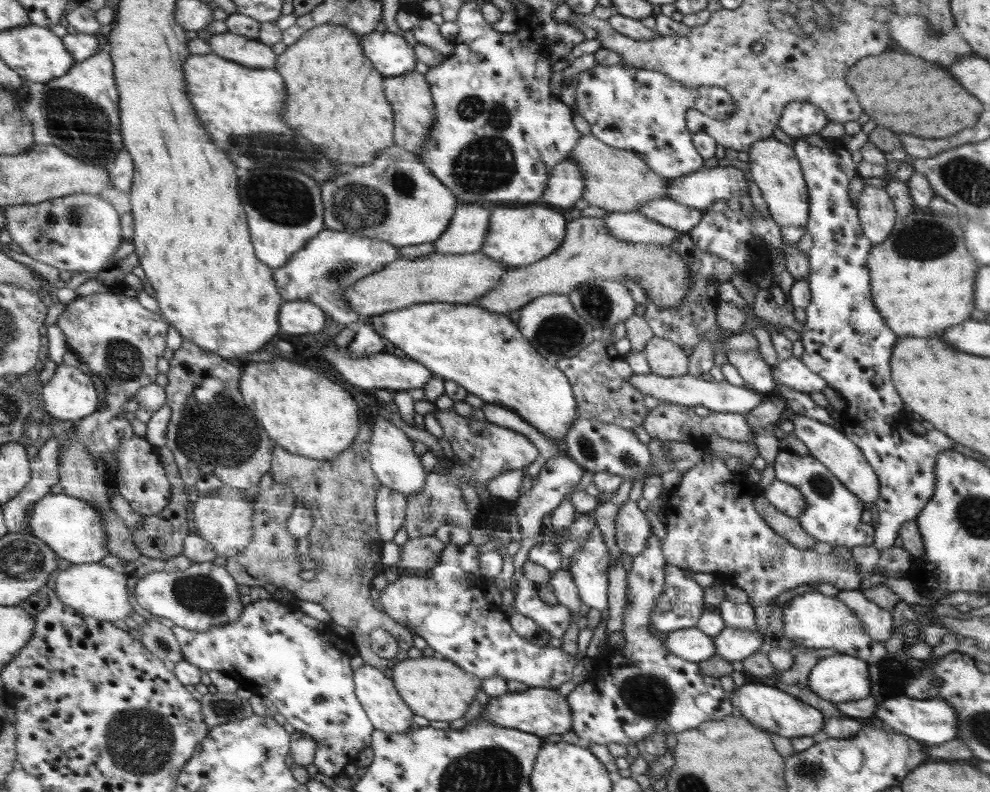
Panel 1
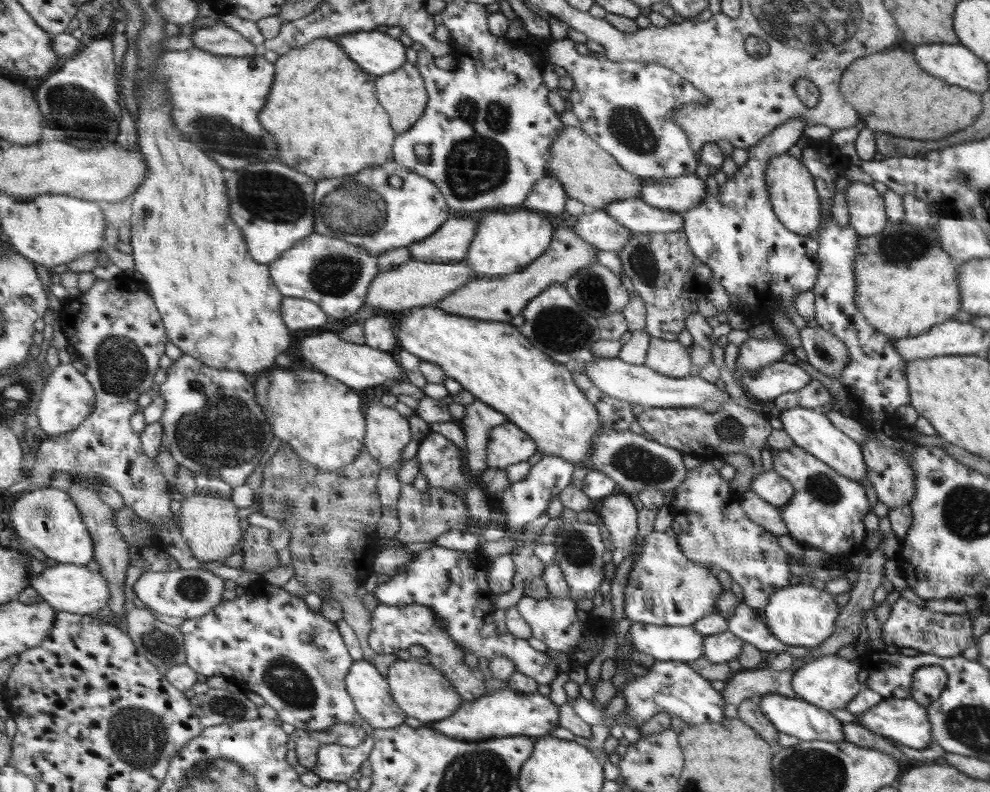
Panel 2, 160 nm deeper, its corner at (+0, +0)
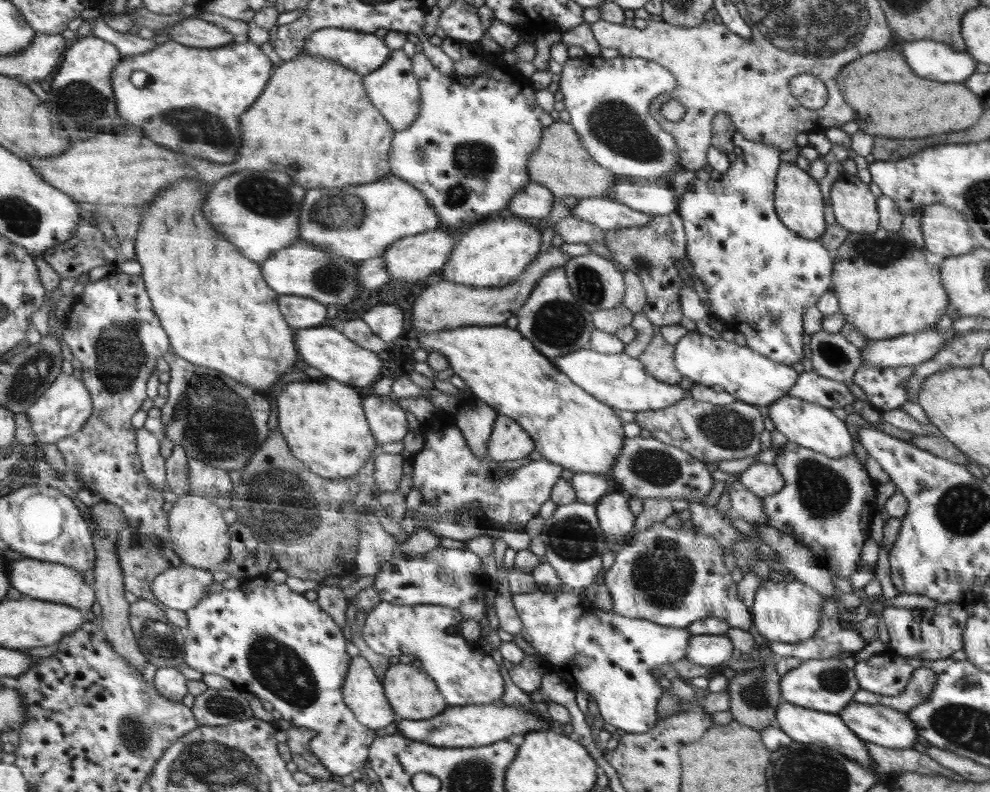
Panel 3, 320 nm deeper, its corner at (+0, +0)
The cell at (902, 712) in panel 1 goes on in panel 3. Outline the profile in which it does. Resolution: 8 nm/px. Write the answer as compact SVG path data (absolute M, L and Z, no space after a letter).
M853 700L839 714L866 743L901 749L916 748L921 741L911 716L892 706L865 705Z

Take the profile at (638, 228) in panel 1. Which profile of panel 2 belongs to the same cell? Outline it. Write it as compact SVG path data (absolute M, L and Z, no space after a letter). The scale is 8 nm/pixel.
M602 209L586 210L573 226L584 240L605 251L618 252L636 236Z

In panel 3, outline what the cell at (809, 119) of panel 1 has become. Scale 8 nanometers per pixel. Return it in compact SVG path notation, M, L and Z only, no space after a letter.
M735 130L732 142L734 146L741 148L743 153L737 158L735 163L731 164L731 168L723 173L716 181L710 179L706 182L696 178L688 182L687 192L681 196L682 200L679 202L678 215L683 220L683 227L686 234L687 258L691 261L696 276L700 278L702 286L704 286L706 294L708 294L706 296L708 298L708 316L722 320L727 330L735 333L740 332L742 336L745 336L746 346L749 347L749 350L755 350L758 354L763 354L766 358L771 358L774 362L791 365L795 362L801 362L803 358L802 349L805 345L802 343L802 334L804 334L803 316L807 308L817 306L819 298L831 286L834 259L829 254L827 247L822 245L818 239L809 240L788 230L788 227L784 226L782 219L775 210L775 182L778 176L779 166L781 165L780 154L782 153L779 146L762 142L752 142L751 140L745 139L744 135L740 134L738 130Z

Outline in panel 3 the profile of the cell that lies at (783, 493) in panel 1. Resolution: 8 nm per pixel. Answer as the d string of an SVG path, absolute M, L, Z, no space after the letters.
M752 464L744 472L737 474L738 481L742 483L749 492L760 498L771 497L772 494L780 493L784 489L785 482L778 468L772 464Z

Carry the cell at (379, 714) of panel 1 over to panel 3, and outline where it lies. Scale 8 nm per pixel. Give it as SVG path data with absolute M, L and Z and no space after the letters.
M356 657L356 662L352 662L352 674L348 675L348 686L344 686L344 694L348 694L348 706L356 710L356 717L364 726L378 730L396 720L396 712L388 702L386 690L382 680L378 677L376 670L367 659Z

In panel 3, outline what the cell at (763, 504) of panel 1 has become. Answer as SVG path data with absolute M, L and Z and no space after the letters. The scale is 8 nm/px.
M739 481L730 482L725 486L729 490L732 501L732 511L746 522L756 526L769 526L767 517L764 515L762 498L756 496Z

